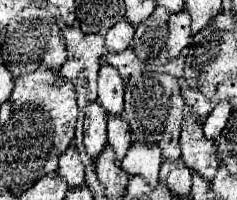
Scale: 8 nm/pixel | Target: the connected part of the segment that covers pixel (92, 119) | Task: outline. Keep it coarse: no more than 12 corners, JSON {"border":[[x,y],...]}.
{"border":[[85,108],[83,144],[91,160],[107,146],[107,116]]}

